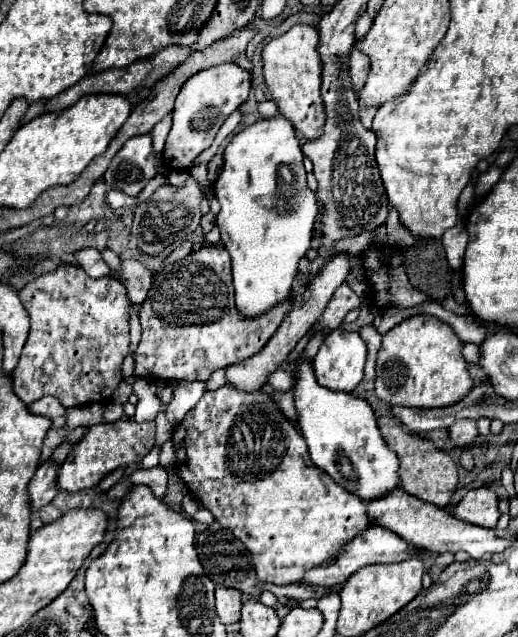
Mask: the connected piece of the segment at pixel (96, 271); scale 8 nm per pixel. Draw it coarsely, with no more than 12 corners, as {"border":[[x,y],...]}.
{"border":[[97,249],[75,253],[89,277],[107,277],[109,267]]}

